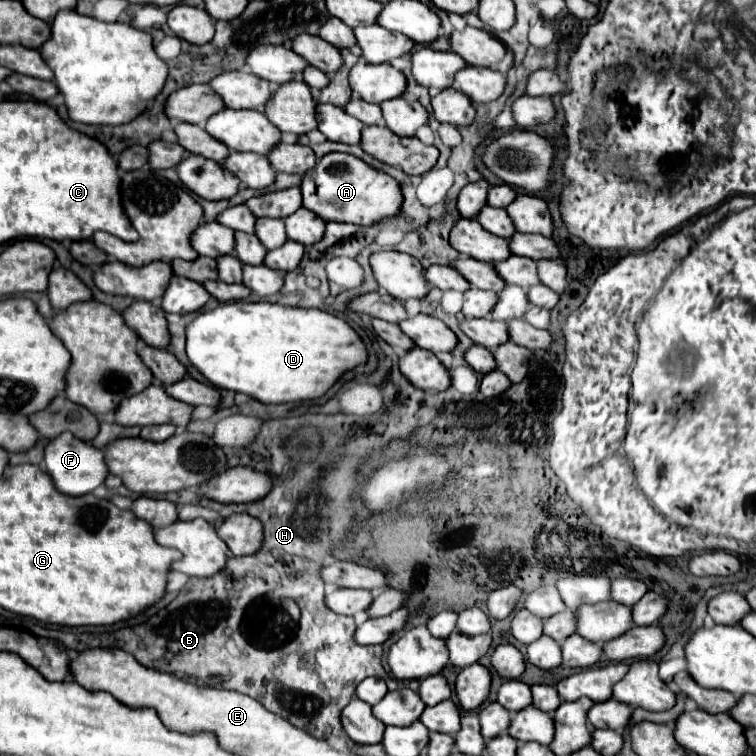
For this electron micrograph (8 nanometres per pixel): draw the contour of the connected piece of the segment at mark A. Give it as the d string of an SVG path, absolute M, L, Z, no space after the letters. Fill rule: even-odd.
M330 152L320 158L316 166L302 176L300 190L304 196L304 208L316 212L328 222L336 220L358 226L374 226L384 218L394 218L402 214L404 196L400 184L386 172L368 166L364 160L352 154Z

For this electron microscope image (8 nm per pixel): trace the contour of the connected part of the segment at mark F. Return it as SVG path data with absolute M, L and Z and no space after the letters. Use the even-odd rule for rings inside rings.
M64 432L62 436L58 436L54 442L50 442L46 446L44 466L46 466L46 472L52 476L56 488L62 494L68 494L68 496L90 494L98 486L102 486L104 480L108 478L106 462L102 460L102 450L98 450L92 444L86 444L86 442L78 440L76 436L70 436L70 432Z

